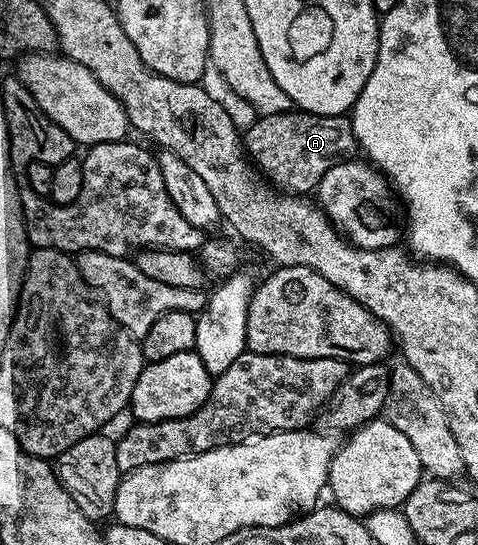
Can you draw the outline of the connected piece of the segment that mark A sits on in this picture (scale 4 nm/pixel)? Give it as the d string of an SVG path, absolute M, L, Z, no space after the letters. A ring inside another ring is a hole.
M302 112L265 114L246 130L243 143L248 157L266 175L272 186L296 196L307 196L318 187L321 176L356 153L357 143L346 117Z

